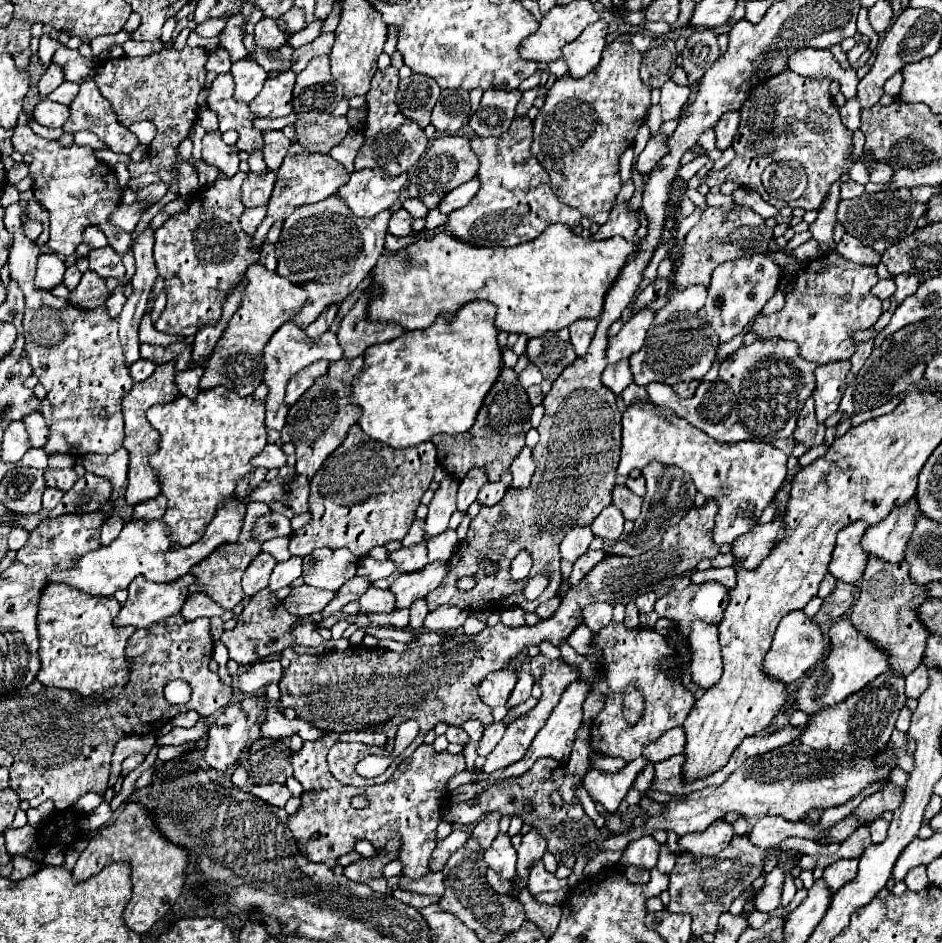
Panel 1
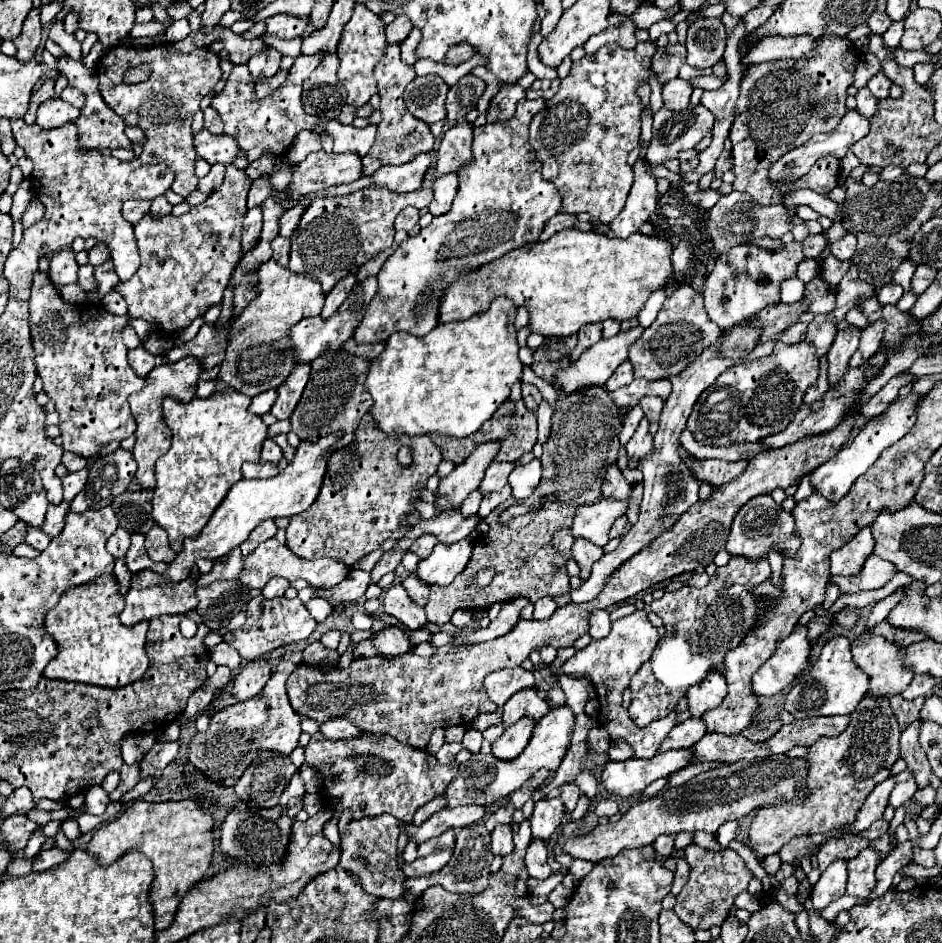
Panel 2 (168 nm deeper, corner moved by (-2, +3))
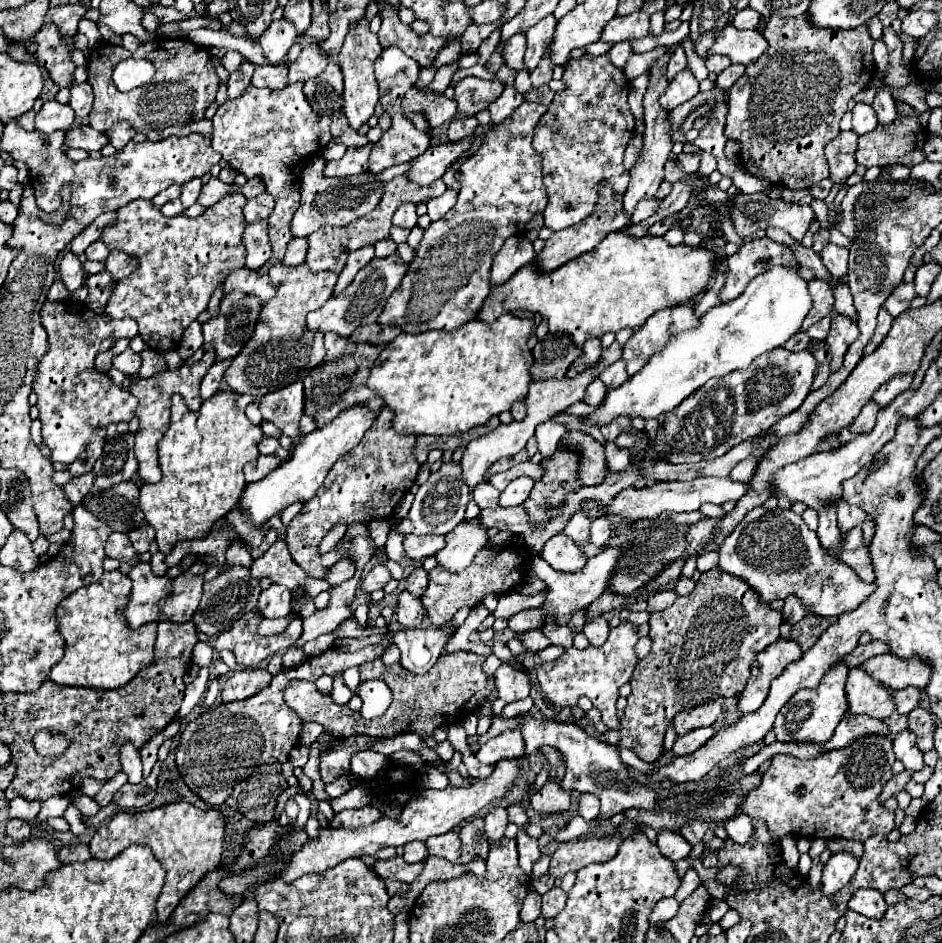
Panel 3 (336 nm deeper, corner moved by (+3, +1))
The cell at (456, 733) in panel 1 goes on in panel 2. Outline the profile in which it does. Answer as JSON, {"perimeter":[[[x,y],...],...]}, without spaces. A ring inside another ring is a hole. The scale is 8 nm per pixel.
{"perimeter":[[[468,728],[464,740],[462,740],[462,746],[470,752],[478,752],[480,750],[480,744],[482,744],[482,732],[476,730],[476,728]]]}

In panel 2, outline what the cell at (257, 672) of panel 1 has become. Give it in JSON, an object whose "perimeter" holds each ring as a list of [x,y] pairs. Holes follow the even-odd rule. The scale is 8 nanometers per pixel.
{"perimeter":[[[254,660],[248,662],[236,676],[234,686],[232,686],[232,696],[236,700],[248,700],[256,694],[262,692],[264,684],[272,676],[272,666],[266,660]]]}

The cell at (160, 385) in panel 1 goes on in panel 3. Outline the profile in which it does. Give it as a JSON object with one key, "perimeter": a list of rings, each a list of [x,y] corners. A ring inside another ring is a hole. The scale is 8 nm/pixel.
{"perimeter":[[[207,350],[203,354],[201,360],[197,360],[195,364],[191,366],[181,366],[181,368],[175,368],[175,370],[163,370],[163,372],[157,372],[155,376],[151,378],[143,378],[135,384],[131,384],[131,394],[139,400],[139,406],[135,410],[137,418],[139,418],[139,430],[135,432],[135,458],[139,462],[139,470],[137,470],[137,476],[143,484],[151,484],[151,482],[159,482],[161,480],[161,470],[159,470],[159,462],[157,462],[157,442],[163,438],[165,430],[169,428],[169,408],[171,408],[171,396],[173,394],[179,394],[187,408],[189,410],[197,410],[201,406],[201,398],[199,398],[199,384],[201,384],[201,378],[205,376],[205,372],[209,370],[209,366],[215,362],[215,352],[213,350]]]}

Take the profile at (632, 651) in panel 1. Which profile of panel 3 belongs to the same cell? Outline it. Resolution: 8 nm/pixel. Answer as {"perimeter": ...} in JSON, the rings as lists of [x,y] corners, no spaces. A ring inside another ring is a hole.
{"perimeter":[[[629,620],[621,622],[617,628],[611,628],[607,642],[601,648],[589,646],[585,650],[569,648],[565,650],[553,664],[541,664],[535,672],[539,688],[543,696],[555,706],[555,710],[561,710],[561,704],[577,704],[579,696],[591,698],[595,708],[601,712],[603,724],[611,730],[619,730],[619,718],[615,712],[615,702],[619,698],[619,688],[631,680],[631,674],[637,666],[637,656],[633,652],[633,646],[639,640],[637,626]]]}

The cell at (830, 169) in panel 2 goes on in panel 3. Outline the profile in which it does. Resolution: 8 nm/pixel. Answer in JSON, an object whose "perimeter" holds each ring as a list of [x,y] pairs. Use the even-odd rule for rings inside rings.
{"perimeter":[[[805,14],[795,18],[773,16],[763,36],[769,40],[769,50],[747,66],[745,74],[729,90],[725,136],[741,144],[739,158],[751,176],[783,188],[811,188],[829,176],[823,148],[839,134],[839,122],[847,112],[847,102],[863,90],[875,74],[873,40],[865,24],[853,30],[817,30],[809,24]]]}

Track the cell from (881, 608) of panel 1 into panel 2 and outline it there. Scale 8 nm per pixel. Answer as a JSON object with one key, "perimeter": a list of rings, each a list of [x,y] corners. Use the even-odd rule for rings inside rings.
{"perimeter":[[[882,638],[852,642],[852,660],[870,680],[866,696],[892,698],[906,690],[914,674],[906,672],[906,668],[898,664],[898,656],[902,656],[902,652],[904,648],[886,644]]]}

